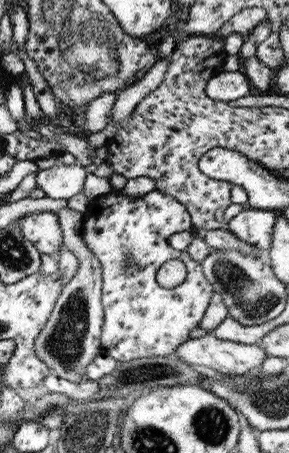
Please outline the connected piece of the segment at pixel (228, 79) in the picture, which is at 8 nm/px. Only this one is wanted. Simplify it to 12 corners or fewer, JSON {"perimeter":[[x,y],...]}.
{"perimeter":[[241,70],[221,71],[204,94],[228,102],[254,94]]}

